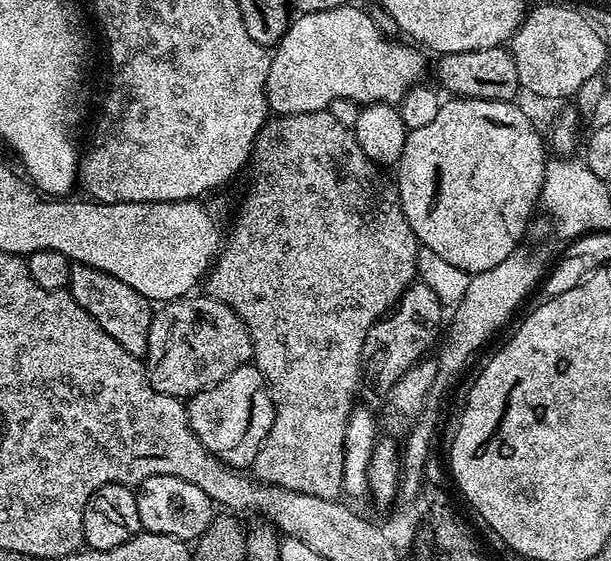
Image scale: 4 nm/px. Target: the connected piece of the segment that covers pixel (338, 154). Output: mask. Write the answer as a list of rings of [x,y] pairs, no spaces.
[[[327,110],[269,117],[252,146],[251,170],[252,179],[248,182],[248,195],[240,202],[240,211],[236,214],[236,227],[229,238],[227,235],[220,257],[212,263],[206,275],[207,297],[228,305],[247,324],[252,341],[254,365],[264,374],[264,380],[270,387],[272,404],[276,408],[276,419],[272,421],[270,432],[258,456],[252,461],[250,470],[261,483],[269,486],[281,486],[286,490],[336,500],[341,497],[344,488],[344,437],[348,418],[357,405],[356,389],[360,386],[360,378],[362,379],[362,344],[370,328],[395,306],[402,292],[406,292],[406,288],[417,281],[416,265],[422,247],[402,212],[400,193],[390,181],[389,175],[387,178],[384,175],[387,173],[377,163],[369,160],[366,152],[362,152],[355,133],[349,126],[342,124],[342,120],[338,120]]]

